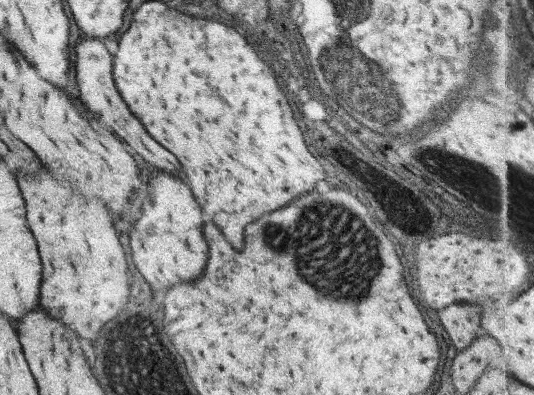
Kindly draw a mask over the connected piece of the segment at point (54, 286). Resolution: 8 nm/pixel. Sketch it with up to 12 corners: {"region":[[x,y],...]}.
{"region":[[19,176],[40,306],[93,344],[129,300],[111,212]]}

